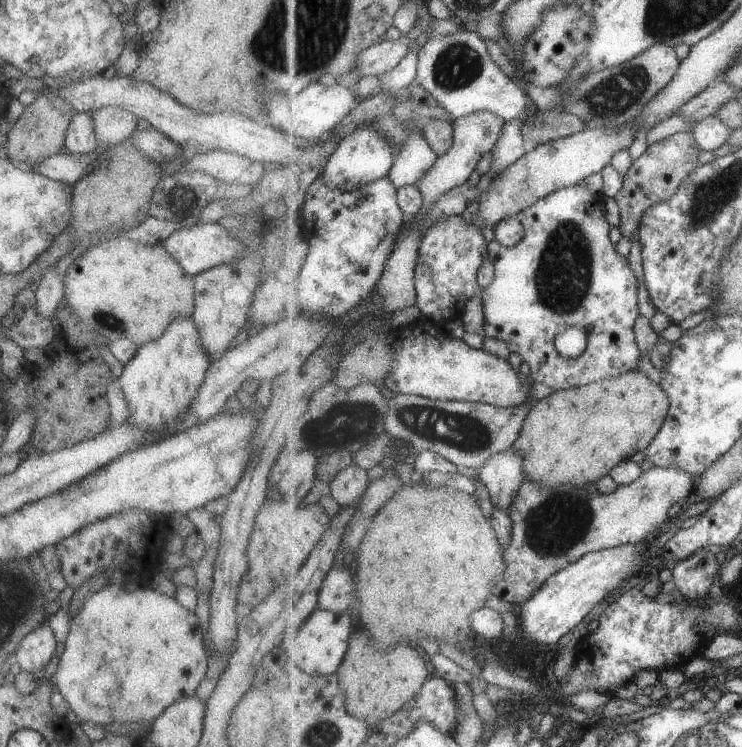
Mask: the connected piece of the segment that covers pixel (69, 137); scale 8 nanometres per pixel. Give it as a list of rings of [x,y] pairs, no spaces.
[[[75,112],[65,134],[65,146],[72,153],[88,154],[100,149],[89,113]]]

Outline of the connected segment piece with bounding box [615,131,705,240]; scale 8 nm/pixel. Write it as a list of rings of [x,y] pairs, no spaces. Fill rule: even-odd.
[[[680,131],[654,143],[639,159],[633,161],[622,190],[615,196],[623,212],[621,227],[627,238],[632,240],[634,234],[641,230],[642,218],[649,209],[679,194],[684,182],[702,166],[702,150],[705,149],[700,146],[694,131]]]

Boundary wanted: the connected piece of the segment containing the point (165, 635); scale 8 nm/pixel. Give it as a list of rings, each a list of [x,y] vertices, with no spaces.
[[[128,582],[128,584],[110,583],[97,593],[86,598],[81,611],[72,618],[65,649],[58,663],[57,671],[53,675],[52,683],[58,686],[59,692],[82,722],[94,722],[94,724],[102,724],[104,726],[108,726],[110,722],[150,723],[155,718],[158,718],[165,708],[174,703],[180,703],[186,697],[195,696],[196,688],[200,686],[200,682],[206,676],[208,657],[203,639],[203,630],[195,612],[186,610],[173,596],[160,593],[158,588],[153,589],[152,586],[145,588],[144,586],[138,586],[136,582]]]

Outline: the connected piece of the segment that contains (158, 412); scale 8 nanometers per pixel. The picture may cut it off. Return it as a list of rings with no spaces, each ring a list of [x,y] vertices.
[[[176,317],[158,340],[147,342],[139,347],[136,356],[125,364],[118,378],[130,412],[126,422],[148,431],[156,431],[153,436],[160,437],[159,429],[170,429],[187,414],[211,363],[205,348],[201,345],[193,317]]]

